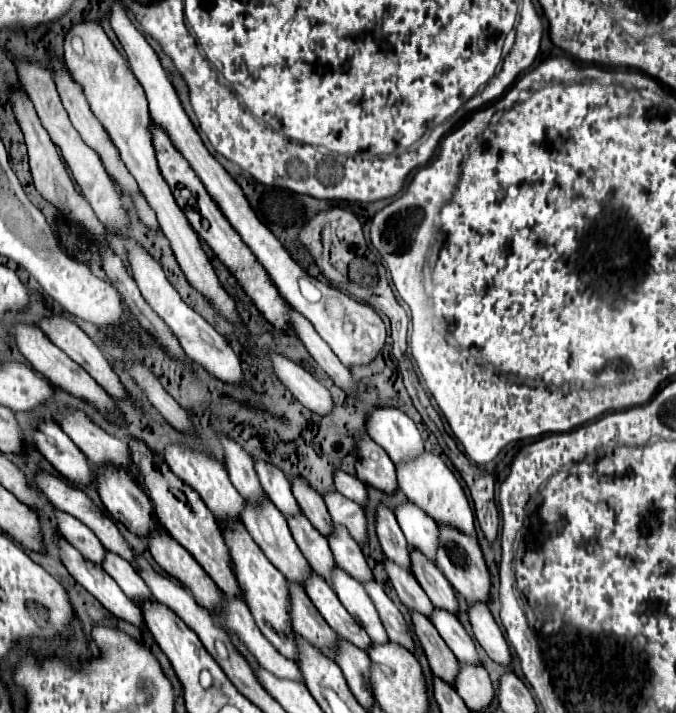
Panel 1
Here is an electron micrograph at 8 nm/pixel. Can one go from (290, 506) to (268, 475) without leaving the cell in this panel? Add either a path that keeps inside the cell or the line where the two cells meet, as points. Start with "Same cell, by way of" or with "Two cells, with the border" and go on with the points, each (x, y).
Same cell, by way of (265, 483)

